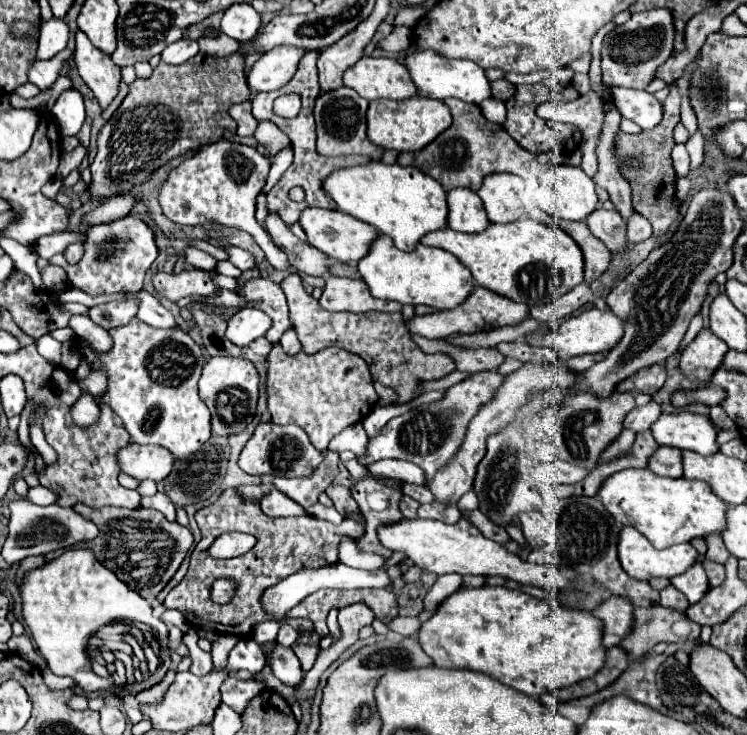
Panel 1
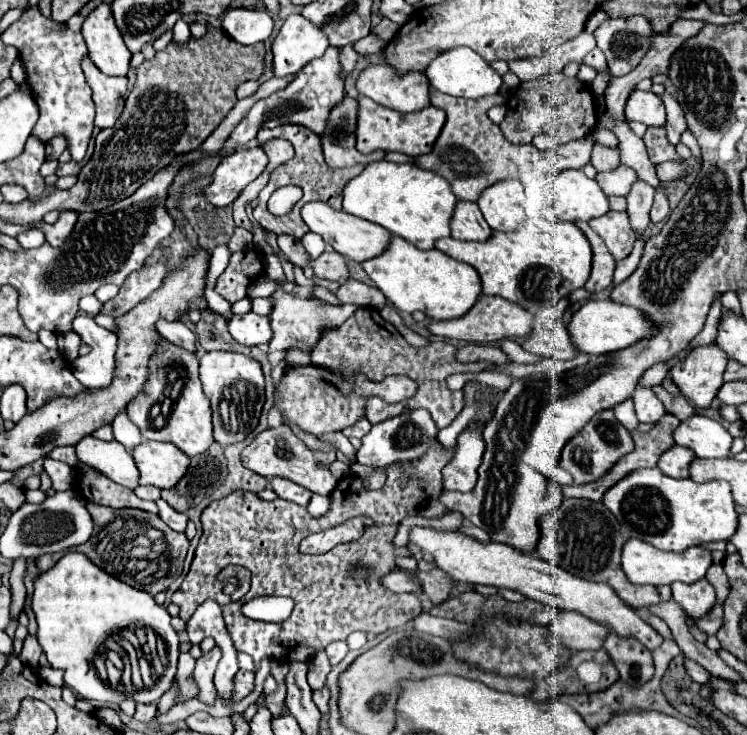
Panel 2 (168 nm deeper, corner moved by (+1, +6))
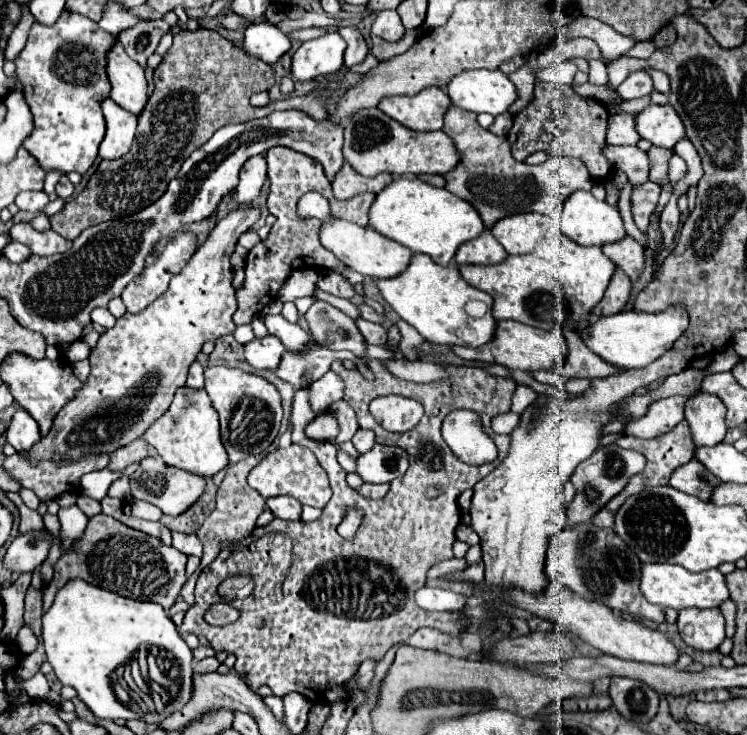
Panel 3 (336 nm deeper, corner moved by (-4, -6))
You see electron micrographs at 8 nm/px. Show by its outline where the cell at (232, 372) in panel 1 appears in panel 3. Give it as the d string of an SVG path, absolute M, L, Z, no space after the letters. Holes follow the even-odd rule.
M213 366L205 368L205 390L219 414L221 440L229 454L229 464L241 462L251 454L261 454L273 444L281 428L283 408L281 396L271 382L237 368Z

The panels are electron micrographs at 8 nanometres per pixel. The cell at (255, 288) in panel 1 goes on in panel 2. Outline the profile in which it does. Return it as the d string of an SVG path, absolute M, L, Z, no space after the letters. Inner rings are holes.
M278 284L278 288L274 290L274 294L270 296L272 300L272 312L270 312L270 322L272 322L272 340L270 340L270 350L288 350L288 348L302 348L302 350L310 350L316 340L320 338L324 328L336 328L342 322L345 322L354 314L354 310L358 306L354 304L342 304L342 306L330 306L326 302L320 300L302 300L296 298L292 294L286 294L282 284Z

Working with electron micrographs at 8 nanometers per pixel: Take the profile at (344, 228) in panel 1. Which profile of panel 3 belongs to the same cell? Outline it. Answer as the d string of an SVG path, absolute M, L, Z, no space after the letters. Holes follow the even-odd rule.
M309 192L305 194L301 200L299 200L299 206L297 206L299 212L305 212L309 216L315 216L323 222L321 226L321 244L331 250L339 260L343 260L351 270L357 270L359 274L363 276L369 276L369 278L375 278L375 280L383 280L383 278L395 278L399 276L407 266L409 266L409 260L413 256L413 252L405 246L401 246L399 242L395 240L389 240L385 238L383 234L379 234L377 230L373 230L371 226L363 228L363 226L357 226L353 222L347 222L347 220L337 220L337 218L331 218L331 210L329 210L329 202L319 196L317 192Z

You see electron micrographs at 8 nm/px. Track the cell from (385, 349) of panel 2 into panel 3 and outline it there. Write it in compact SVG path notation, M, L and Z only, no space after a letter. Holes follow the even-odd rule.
M371 360L369 368L375 374L373 382L367 382L359 370L345 370L341 366L341 378L345 380L345 400L351 404L351 408L355 410L357 418L365 418L365 428L375 432L375 442L377 444L385 444L385 446L399 446L407 452L409 456L409 470L395 478L391 482L391 490L385 498L381 500L371 500L371 498L363 498L357 490L349 488L345 482L345 472L339 466L339 462L335 460L335 452L337 448L331 446L331 442L317 442L317 440L309 440L305 436L305 426L315 417L313 410L309 408L309 398L307 391L309 388L297 390L295 394L295 402L293 402L293 410L291 410L291 436L295 444L307 446L317 462L325 468L329 482L335 484L335 494L331 498L331 502L325 506L323 514L319 520L315 522L299 522L299 546L295 546L295 540L283 532L267 532L263 536L255 536L251 540L243 540L231 544L231 548L227 546L213 562L209 568L205 568L197 580L197 588L195 588L195 604L189 608L183 624L181 624L181 634L203 634L209 644L213 646L215 652L233 652L237 654L237 664L235 670L241 672L247 680L247 684L251 686L251 690L257 690L259 686L267 684L275 696L285 696L289 692L299 692L305 698L309 698L311 702L323 702L323 704L333 704L339 700L347 700L347 690L345 684L347 680L355 674L357 666L371 658L375 662L379 662L385 652L395 646L395 644L403 644L413 632L417 632L419 628L437 628L437 630L451 630L451 626L447 628L445 624L451 622L453 626L461 626L465 630L467 626L467 616L465 614L457 614L457 612L427 612L423 608L419 608L415 604L415 592L419 588L425 586L427 582L427 572L433 564L441 562L441 560L449 560L453 558L453 542L455 542L455 528L459 524L459 506L457 506L457 496L467 490L473 488L483 476L489 474L489 470L493 470L497 464L501 464L501 460L507 456L509 452L509 436L501 436L495 434L491 428L491 418L505 414L511 410L511 396L517 388L517 384L513 380L505 380L505 378L495 378L491 374L487 374L483 368L475 368L475 366L445 366L449 378L447 380L439 380L439 382L431 382L431 384L413 384L413 382L405 382L395 378L391 372L387 372L379 360ZM387 394L397 394L397 396L407 396L413 398L417 402L423 404L425 408L425 416L423 420L405 434L393 434L383 430L371 416L371 412L367 410L367 398L379 398L379 396L387 396ZM457 408L467 408L473 410L481 416L483 420L483 430L493 438L493 442L499 448L499 458L491 464L485 466L467 466L461 464L455 454L451 452L451 448L445 444L443 436L441 436L441 422L443 418ZM435 478L449 478L449 488L445 490L443 496L435 498L435 500L427 500L425 498L425 488L429 484L435 484ZM351 506L359 506L365 516L363 522L357 530L357 534L351 540L345 540L337 534L337 526L345 514L347 508ZM235 574L243 576L251 576L255 580L255 594L247 600L233 600L231 606L237 608L241 614L237 618L237 622L223 626L223 628L215 628L211 624L205 622L205 612L211 608L211 604L221 602L223 598L217 594L217 586Z

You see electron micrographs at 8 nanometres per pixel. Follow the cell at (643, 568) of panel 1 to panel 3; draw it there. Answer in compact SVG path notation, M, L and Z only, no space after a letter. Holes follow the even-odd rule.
M643 564L641 592L647 598L647 602L659 604L663 608L673 608L673 610L719 608L729 598L725 576L717 568L693 574L693 572L687 572L685 568L673 566L673 564Z

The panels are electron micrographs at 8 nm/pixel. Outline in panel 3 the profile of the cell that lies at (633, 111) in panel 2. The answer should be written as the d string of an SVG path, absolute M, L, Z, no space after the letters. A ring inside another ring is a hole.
M649 104L641 114L637 114L637 132L653 146L669 150L673 150L673 146L681 138L685 138L683 122L671 104L665 106Z

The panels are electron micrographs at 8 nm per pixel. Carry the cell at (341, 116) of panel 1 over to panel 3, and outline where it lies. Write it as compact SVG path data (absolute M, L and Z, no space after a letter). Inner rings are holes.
M345 162L341 172L335 176L335 182L333 182L333 192L335 192L335 198L337 200L349 200L349 198L355 198L357 194L361 192L373 192L373 194L379 194L389 182L391 182L391 174L379 174L375 178L365 178L357 172L353 172L353 168Z

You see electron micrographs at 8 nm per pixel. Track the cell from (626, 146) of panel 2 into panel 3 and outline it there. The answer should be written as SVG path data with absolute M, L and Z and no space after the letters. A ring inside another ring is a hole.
M611 114L606 142L611 145L635 145L641 137L635 130L635 114Z

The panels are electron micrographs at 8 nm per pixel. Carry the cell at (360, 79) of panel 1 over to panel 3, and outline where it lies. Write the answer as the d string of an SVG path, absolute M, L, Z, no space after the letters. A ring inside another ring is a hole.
M431 86L415 96L389 96L379 102L379 110L417 132L433 132L443 128L443 114L451 100L443 88Z

